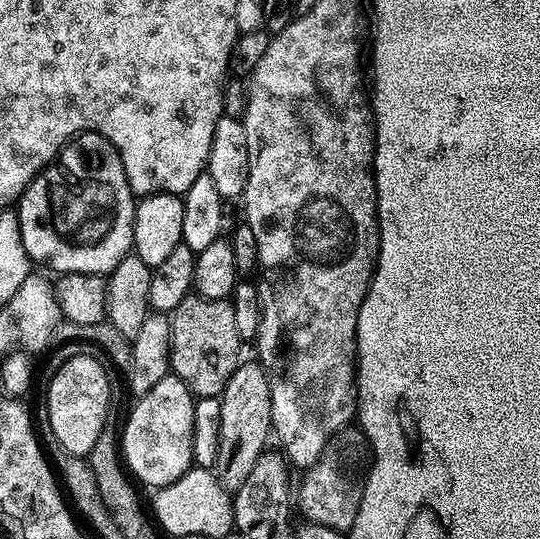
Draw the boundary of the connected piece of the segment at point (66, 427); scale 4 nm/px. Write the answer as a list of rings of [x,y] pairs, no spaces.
[[[90,355],[72,356],[72,360],[64,360],[64,364],[52,376],[52,380],[45,383],[44,401],[48,408],[48,424],[52,424],[52,433],[56,440],[68,448],[76,456],[86,458],[82,450],[89,456],[92,452],[90,442],[96,444],[94,434],[100,436],[104,428],[105,417],[108,413],[109,384],[108,376],[105,375],[104,362],[102,358],[95,358],[93,362]]]

